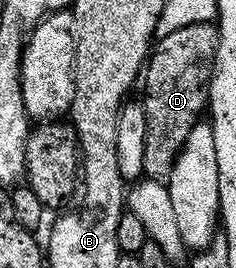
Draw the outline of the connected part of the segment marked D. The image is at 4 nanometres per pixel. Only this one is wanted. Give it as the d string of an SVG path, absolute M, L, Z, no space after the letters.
M192 22L192 26L184 26L181 30L172 30L172 34L157 37L156 43L153 45L152 51L149 53L148 59L144 65L144 84L146 80L146 97L140 100L142 109L146 111L148 118L148 134L144 142L144 173L151 180L165 181L170 175L172 166L176 162L178 152L184 146L184 142L188 138L188 134L192 134L192 126L196 126L203 119L204 113L207 111L210 102L210 79L214 76L214 59L218 53L218 25L214 22Z

